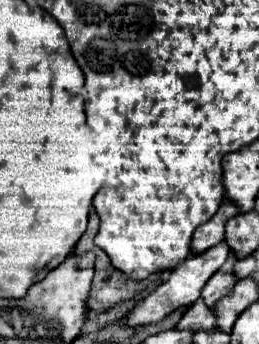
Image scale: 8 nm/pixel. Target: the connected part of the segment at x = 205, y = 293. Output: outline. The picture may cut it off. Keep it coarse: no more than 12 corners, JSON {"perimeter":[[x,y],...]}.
{"perimeter":[[230,252],[226,266],[206,282],[202,298],[212,308],[238,282]]}

